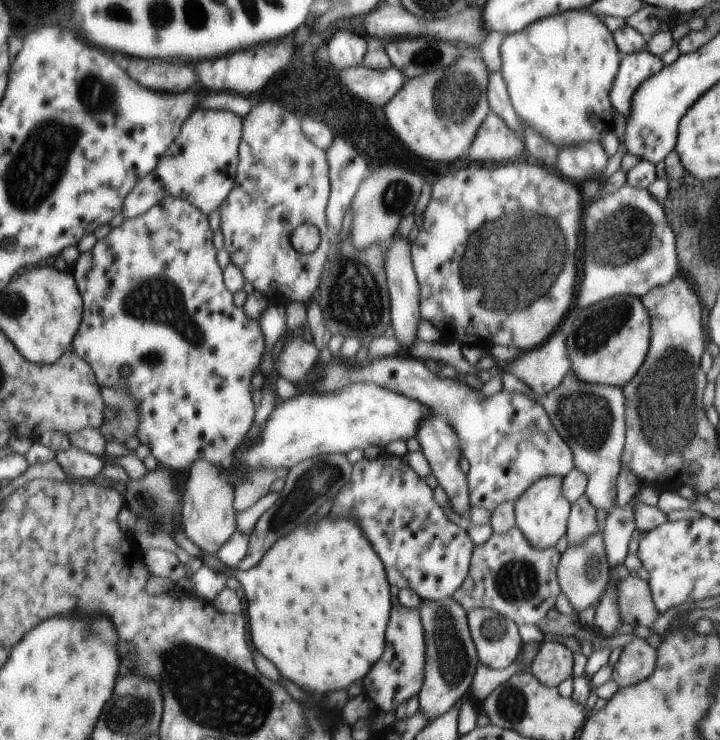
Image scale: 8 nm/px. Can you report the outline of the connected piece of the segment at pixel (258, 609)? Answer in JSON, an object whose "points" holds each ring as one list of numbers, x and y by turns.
{"points":[[326,515,313,522,308,520,305,525,296,527,288,534,281,536,260,559,260,562,250,570,241,571,235,576,240,582,248,602,248,620,250,622,251,636,256,650,264,654,274,666,280,670,282,676,312,692,313,696,326,695,344,691,356,680,363,679,372,665,382,656,385,649,385,630,391,613,390,584,387,579,386,569,379,554,374,550,370,541,364,536,359,522,354,517,334,518]]}

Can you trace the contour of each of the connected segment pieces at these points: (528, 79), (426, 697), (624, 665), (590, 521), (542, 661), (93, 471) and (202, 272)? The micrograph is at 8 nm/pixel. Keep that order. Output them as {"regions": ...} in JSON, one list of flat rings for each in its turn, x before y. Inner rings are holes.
{"regions":[[[572,10,554,14,532,22,530,26,514,34,507,34,500,47,498,69,504,77,513,108,520,118,536,129,546,140,560,147,582,145,583,142,599,142,608,156,621,148,618,135,612,128,612,103,610,89,619,69,619,48,613,34,603,20,588,10]],[[452,597,440,600,423,599,419,604,419,615,426,643,426,658,423,664,423,685,419,690,419,710,432,722,450,707,458,704,473,683,479,658,467,623,467,612]],[[634,637,623,648,619,660,613,666,611,678,619,688,635,685,652,674,656,659,657,650,646,639]],[[584,493,571,504,567,522,568,547,579,545,598,530,597,511]],[[542,642,528,670,547,687,557,687,572,676,573,652,561,642]],[[72,446,55,453,55,459,70,480,93,480,101,475,105,466,98,455]],[[168,196,148,214,124,220,122,226,116,226,108,236,96,241,94,248,80,253,71,267,84,305,71,350,94,368,102,388,128,390,138,400,141,418,135,435,141,444,151,448,160,466,174,472,189,470,198,460,206,459,216,465,230,460,255,419,250,386,254,371,260,368,265,344,259,322,232,304,232,293,222,284,212,230,199,207,187,199],[152,214,158,218,158,224,150,224],[148,378,160,380,158,386,146,382]]]}

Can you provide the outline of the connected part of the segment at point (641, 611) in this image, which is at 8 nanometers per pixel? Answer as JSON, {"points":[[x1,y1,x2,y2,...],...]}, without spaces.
{"points":[[637,576,621,578,617,582,617,602,621,622,650,627,658,618,658,609,652,598,648,581]]}

